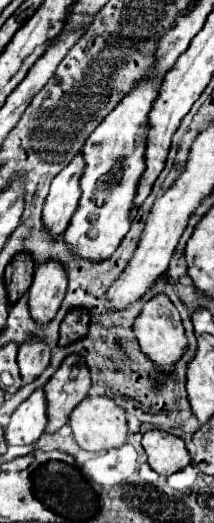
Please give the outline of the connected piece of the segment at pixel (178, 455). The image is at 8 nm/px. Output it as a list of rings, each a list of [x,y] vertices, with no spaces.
[[[153,429],[143,435],[143,449],[147,453],[147,463],[159,475],[173,475],[191,463],[185,441],[169,431]]]

